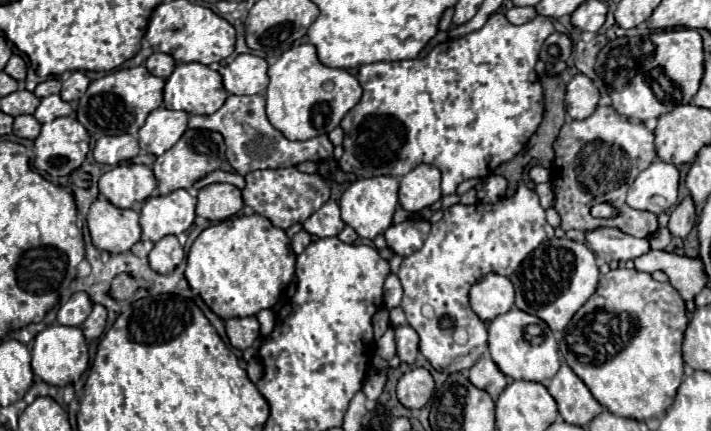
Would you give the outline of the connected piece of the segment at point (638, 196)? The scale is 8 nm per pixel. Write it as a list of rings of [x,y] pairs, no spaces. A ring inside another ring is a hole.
[[[655,159],[635,183],[629,187],[627,205],[637,211],[651,211],[655,215],[671,209],[677,203],[679,171],[673,163]],[[653,197],[661,197],[661,203],[653,203]]]

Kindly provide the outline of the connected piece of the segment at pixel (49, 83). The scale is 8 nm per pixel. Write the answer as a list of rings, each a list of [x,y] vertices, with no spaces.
[[[47,79],[47,81],[39,83],[33,93],[37,97],[47,97],[47,95],[53,95],[53,93],[59,93],[59,91],[61,91],[61,81],[59,79]]]

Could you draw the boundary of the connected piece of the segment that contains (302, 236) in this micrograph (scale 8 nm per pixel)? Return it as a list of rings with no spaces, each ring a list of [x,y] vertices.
[[[299,231],[299,233],[295,233],[293,235],[293,239],[291,239],[291,247],[293,247],[293,251],[299,255],[299,253],[303,253],[303,249],[309,245],[309,241],[311,241],[311,235],[307,233],[307,231]]]

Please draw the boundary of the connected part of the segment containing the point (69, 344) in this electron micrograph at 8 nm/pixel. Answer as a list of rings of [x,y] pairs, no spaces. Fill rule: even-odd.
[[[49,325],[45,327],[35,339],[31,349],[31,367],[33,373],[39,375],[45,383],[63,387],[67,383],[79,381],[83,371],[89,365],[89,353],[87,353],[87,341],[79,327],[65,327],[65,325]]]

